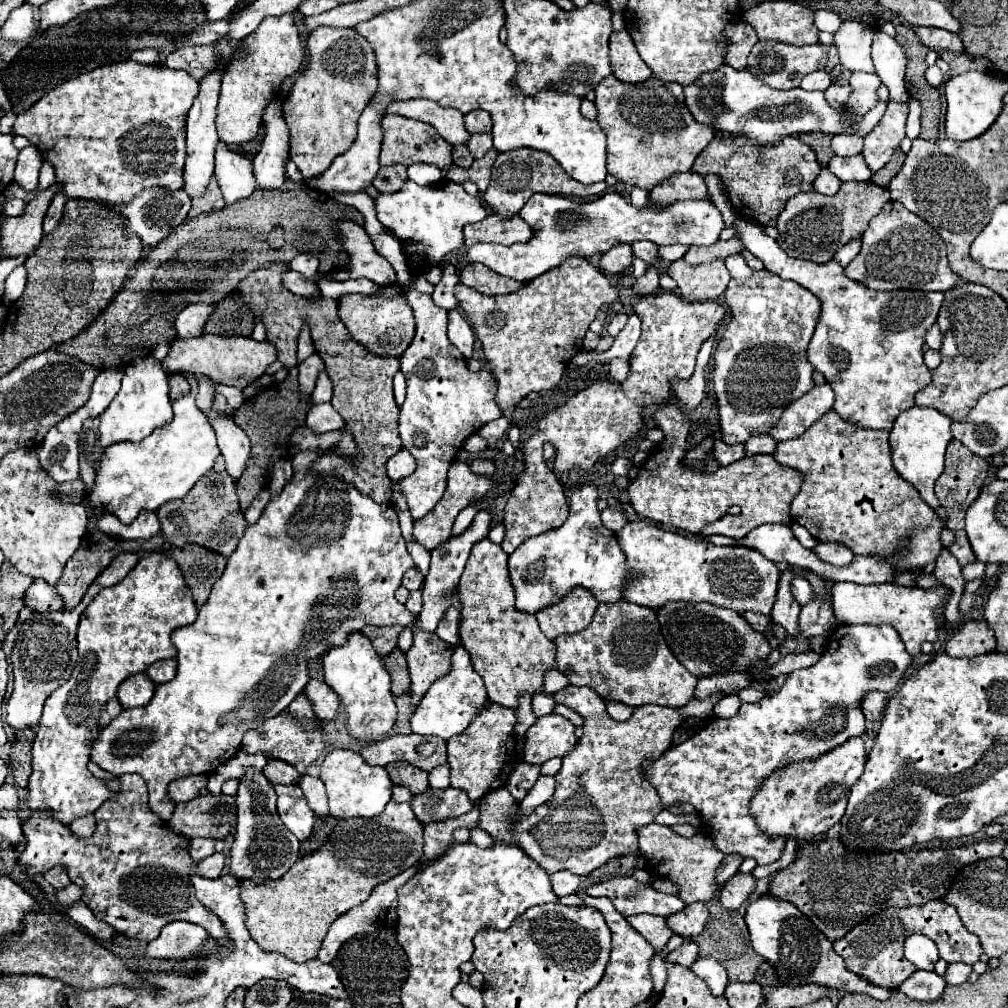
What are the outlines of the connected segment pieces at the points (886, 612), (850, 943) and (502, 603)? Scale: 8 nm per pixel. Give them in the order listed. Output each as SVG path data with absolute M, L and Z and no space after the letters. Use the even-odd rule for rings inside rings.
M836 582L832 588L832 608L840 624L890 624L900 634L906 644L906 650L912 656L918 656L924 642L938 640L938 610L950 600L950 588L906 588L892 582L886 584L854 584L854 582Z
M930 900L922 906L908 906L908 908L890 906L880 914L868 918L866 922L854 926L844 938L840 938L840 942L834 942L834 950L844 958L846 968L850 972L862 976L870 984L896 990L916 970L904 958L904 940L912 934L924 934L932 938L938 946L940 958L946 960L948 964L952 962L976 964L984 954L978 936L964 928L956 908L946 904L944 900Z
M488 538L472 546L456 590L460 598L460 642L472 656L474 670L482 676L488 698L516 708L520 694L544 692L544 672L556 666L556 644L546 638L532 614L516 610L514 586L508 572L508 554Z

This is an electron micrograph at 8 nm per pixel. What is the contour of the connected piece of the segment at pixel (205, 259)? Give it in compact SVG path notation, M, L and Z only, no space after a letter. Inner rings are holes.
M286 178L284 186L276 190L258 190L222 210L200 214L178 226L148 254L108 308L76 338L58 344L56 350L76 356L98 370L124 370L134 358L152 354L150 350L156 342L172 342L176 338L174 318L184 306L194 302L220 302L240 280L258 268L266 268L266 264L288 264L296 254L310 252L320 260L320 270L324 274L346 266L348 258L334 240L332 224L336 220L354 220L362 224L362 214L352 206L336 202L328 194L308 190L304 182L296 184ZM276 226L282 226L286 232L286 242L278 250L270 248L266 242L268 232Z

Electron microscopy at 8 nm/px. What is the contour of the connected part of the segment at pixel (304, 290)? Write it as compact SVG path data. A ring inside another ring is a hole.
M286 270L286 272L282 272L282 284L290 290L290 292L294 292L294 294L298 294L298 296L304 296L304 298L308 298L308 296L312 296L314 292L316 292L316 280L312 278L312 280L306 280L306 278L302 278L298 272L294 272L294 270Z

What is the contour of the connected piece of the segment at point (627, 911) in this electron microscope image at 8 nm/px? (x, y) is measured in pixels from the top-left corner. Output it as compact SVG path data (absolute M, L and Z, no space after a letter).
M632 876L612 878L610 882L600 882L598 886L588 886L586 894L610 898L614 908L624 916L646 912L646 914L668 918L686 906L678 896L660 894L652 886L636 882Z

